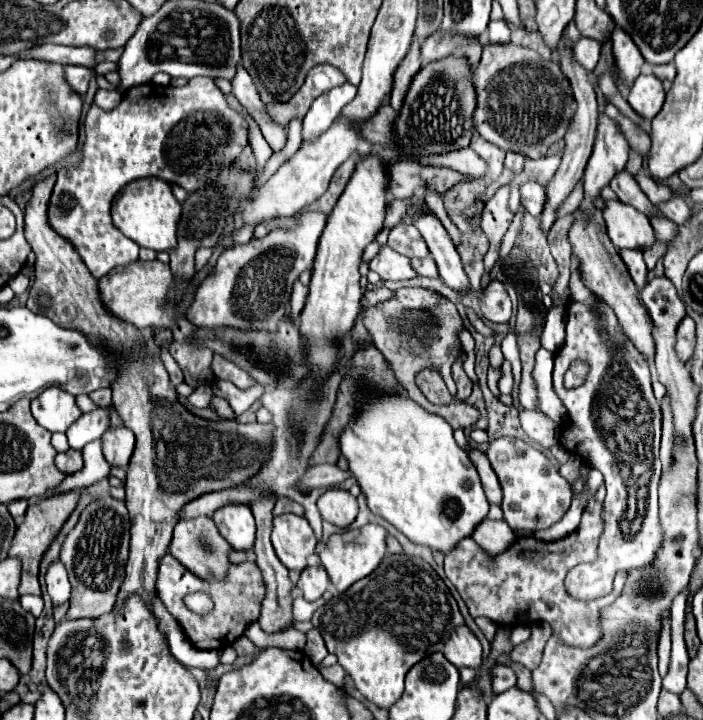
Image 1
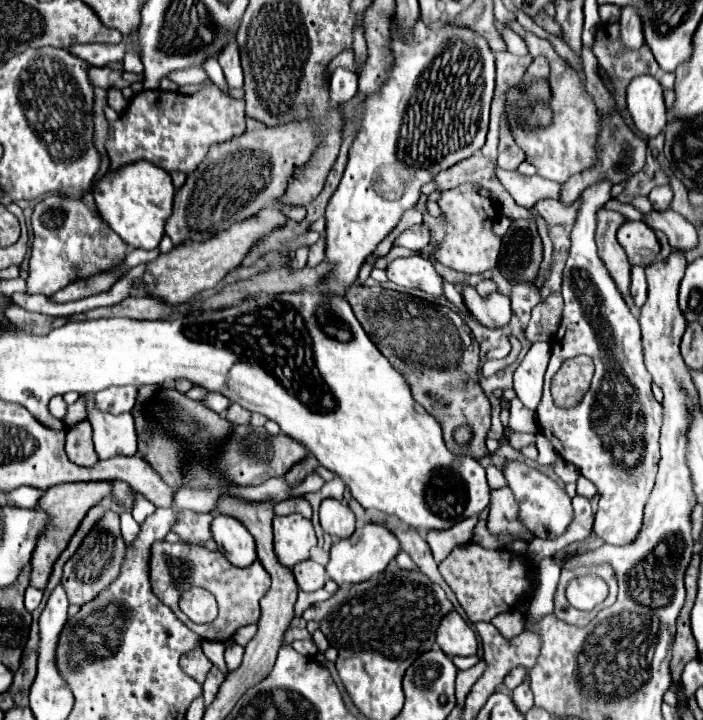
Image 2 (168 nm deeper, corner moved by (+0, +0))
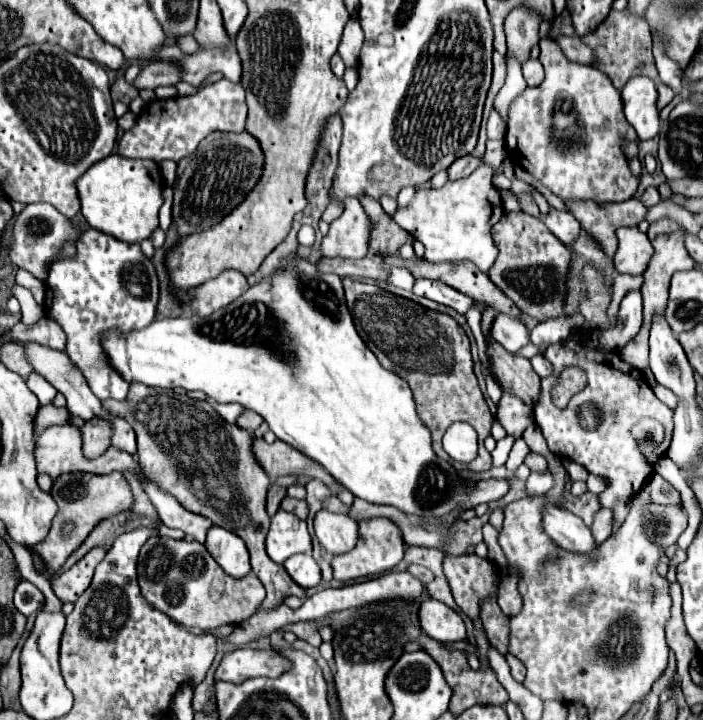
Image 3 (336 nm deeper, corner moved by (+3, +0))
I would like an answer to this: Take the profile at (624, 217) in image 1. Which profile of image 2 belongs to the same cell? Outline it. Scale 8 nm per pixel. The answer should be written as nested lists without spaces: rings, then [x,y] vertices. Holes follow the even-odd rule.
[[[626,220],[618,228],[618,242],[626,250],[630,264],[648,266],[654,260],[654,256],[660,252],[660,244],[654,230],[648,228],[648,224],[644,222]]]

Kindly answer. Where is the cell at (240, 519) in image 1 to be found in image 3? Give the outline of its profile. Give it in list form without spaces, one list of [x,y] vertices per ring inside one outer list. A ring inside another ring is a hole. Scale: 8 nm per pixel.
[[[211,526],[205,546],[231,578],[245,578],[247,574],[251,574],[249,552],[237,534],[219,526]]]

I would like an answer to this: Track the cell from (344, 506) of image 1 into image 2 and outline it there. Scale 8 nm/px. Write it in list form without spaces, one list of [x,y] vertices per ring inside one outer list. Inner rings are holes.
[[[326,498],[320,504],[320,524],[330,536],[348,538],[354,532],[354,512],[346,502]]]

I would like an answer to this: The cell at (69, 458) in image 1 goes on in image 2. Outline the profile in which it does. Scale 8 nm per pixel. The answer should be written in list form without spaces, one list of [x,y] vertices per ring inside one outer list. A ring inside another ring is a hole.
[[[88,420],[80,422],[76,428],[70,428],[66,432],[66,454],[68,454],[68,460],[78,466],[96,464],[98,456],[94,452],[92,428],[90,428]]]

